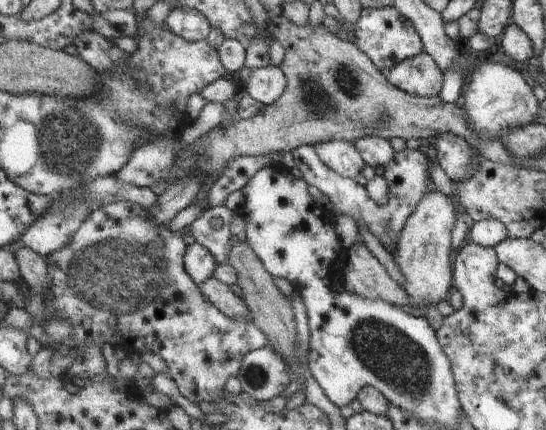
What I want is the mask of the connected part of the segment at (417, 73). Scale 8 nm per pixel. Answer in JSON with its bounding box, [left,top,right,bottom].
[383,52,443,97]

